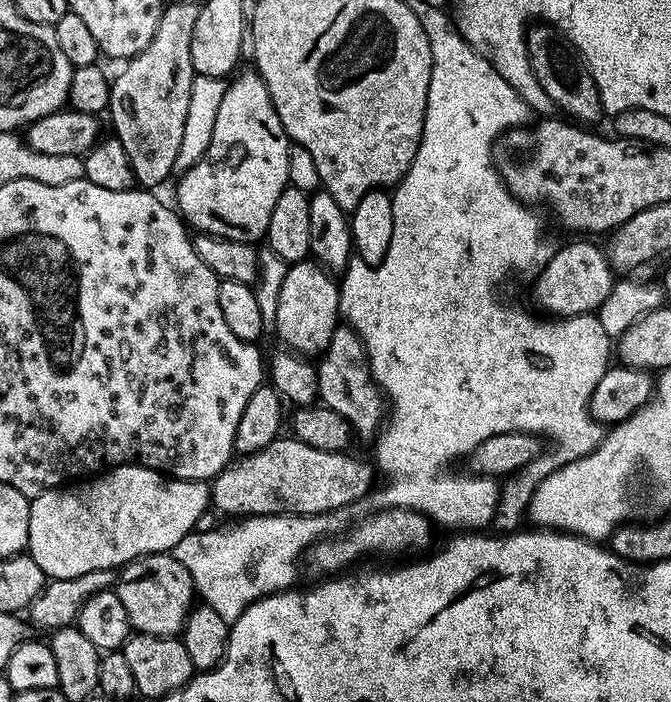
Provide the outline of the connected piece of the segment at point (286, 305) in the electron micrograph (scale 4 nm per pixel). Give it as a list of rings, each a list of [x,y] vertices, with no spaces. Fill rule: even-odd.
[[[309,258],[288,264],[278,297],[278,312],[274,332],[280,335],[281,345],[301,356],[316,358],[330,346],[330,338],[341,323],[340,285],[328,269]]]

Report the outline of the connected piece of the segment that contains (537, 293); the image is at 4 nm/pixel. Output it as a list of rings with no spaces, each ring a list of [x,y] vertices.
[[[576,238],[573,244],[565,243],[547,262],[545,268],[534,276],[536,285],[532,296],[536,304],[552,318],[595,313],[602,306],[614,283],[614,273],[603,247],[591,244],[591,239]]]

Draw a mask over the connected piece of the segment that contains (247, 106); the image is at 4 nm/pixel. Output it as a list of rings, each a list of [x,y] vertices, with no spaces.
[[[255,70],[242,72],[229,83],[226,94],[218,106],[218,114],[214,118],[214,130],[206,154],[179,177],[180,181],[176,184],[177,205],[175,204],[175,207],[179,215],[193,229],[197,228],[195,230],[197,233],[251,244],[263,241],[267,237],[270,214],[278,202],[278,194],[282,194],[282,190],[289,187],[290,141],[288,135],[284,133],[282,122],[278,122],[278,114],[270,102],[270,94],[260,73]]]

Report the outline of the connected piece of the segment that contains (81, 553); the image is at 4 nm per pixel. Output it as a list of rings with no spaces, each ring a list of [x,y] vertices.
[[[119,464],[117,468],[109,468],[83,482],[51,488],[41,496],[31,497],[30,538],[26,552],[38,566],[42,566],[45,577],[54,580],[78,578],[78,574],[90,574],[90,570],[119,570],[142,556],[155,552],[171,553],[175,544],[199,525],[196,523],[209,508],[210,488],[205,481],[176,480],[153,468]]]

